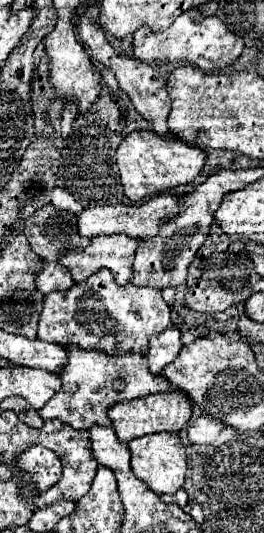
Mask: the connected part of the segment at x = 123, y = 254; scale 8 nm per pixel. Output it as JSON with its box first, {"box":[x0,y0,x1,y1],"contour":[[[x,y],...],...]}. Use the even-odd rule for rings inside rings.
{"box":[59,234,137,286],"contour":[[[115,234],[91,238],[91,244],[79,252],[67,252],[59,258],[59,264],[69,268],[75,282],[87,280],[95,270],[107,268],[113,272],[115,280],[123,286],[131,284],[133,278],[133,256],[137,250],[137,240]]]}

